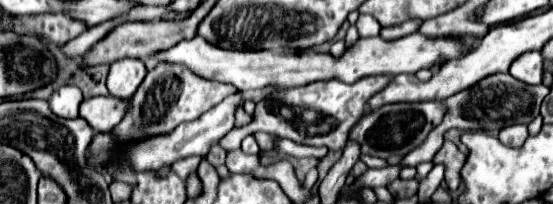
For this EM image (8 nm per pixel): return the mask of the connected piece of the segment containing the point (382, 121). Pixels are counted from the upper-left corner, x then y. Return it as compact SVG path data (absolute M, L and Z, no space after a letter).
M414 102L414 104L386 104L378 110L368 110L356 126L350 130L350 138L360 142L362 152L378 158L390 158L394 154L408 154L426 140L428 132L440 124L444 116L442 102Z

